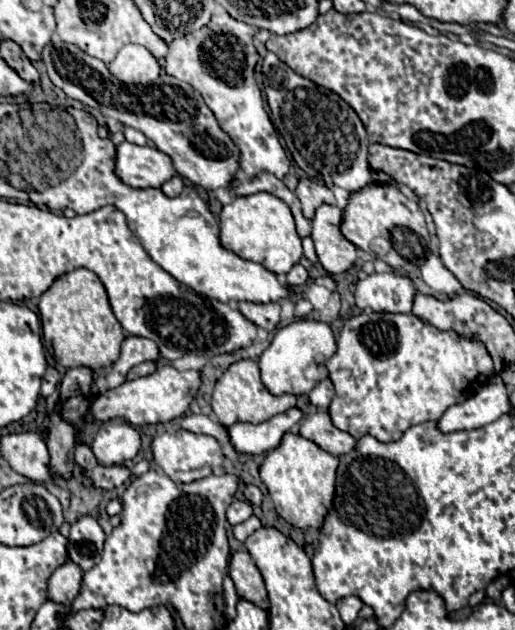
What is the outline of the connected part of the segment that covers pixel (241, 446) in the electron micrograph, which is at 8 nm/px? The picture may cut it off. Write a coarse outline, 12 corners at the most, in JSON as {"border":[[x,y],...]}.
{"border":[[288,409],[264,423],[226,427],[238,453],[264,455],[302,419]]}

